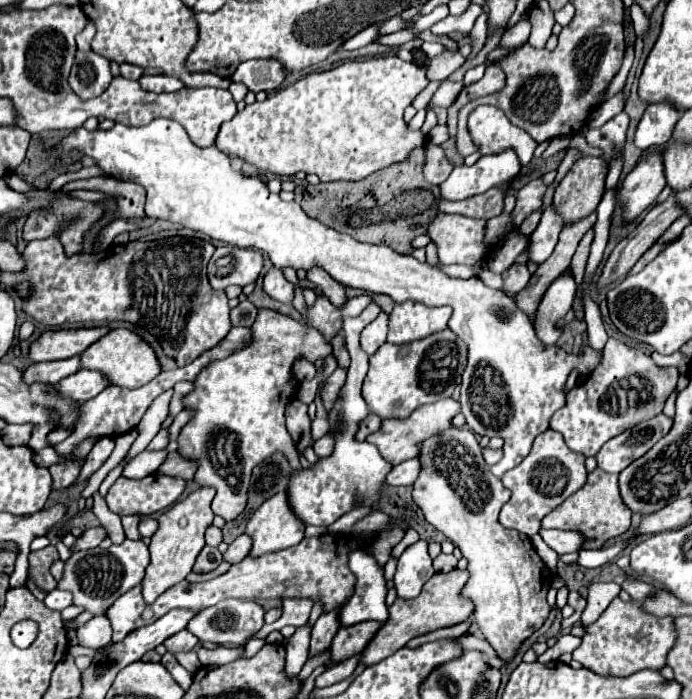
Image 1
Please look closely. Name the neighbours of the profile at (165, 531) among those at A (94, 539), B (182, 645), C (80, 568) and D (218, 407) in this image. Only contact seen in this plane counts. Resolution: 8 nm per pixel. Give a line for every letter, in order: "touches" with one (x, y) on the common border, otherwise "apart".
A: apart
B: apart
C: touches (147, 564)
D: touches (213, 498)

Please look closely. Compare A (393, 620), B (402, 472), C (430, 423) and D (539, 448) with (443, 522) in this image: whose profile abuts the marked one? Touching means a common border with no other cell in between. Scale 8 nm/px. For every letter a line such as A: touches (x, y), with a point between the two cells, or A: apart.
A: touches (466, 597)
B: touches (420, 470)
C: touches (430, 437)
D: touches (501, 508)

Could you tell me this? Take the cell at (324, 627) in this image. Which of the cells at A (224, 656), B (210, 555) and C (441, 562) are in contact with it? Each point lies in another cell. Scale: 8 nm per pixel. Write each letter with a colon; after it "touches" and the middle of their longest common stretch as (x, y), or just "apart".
A: apart
B: apart
C: apart

